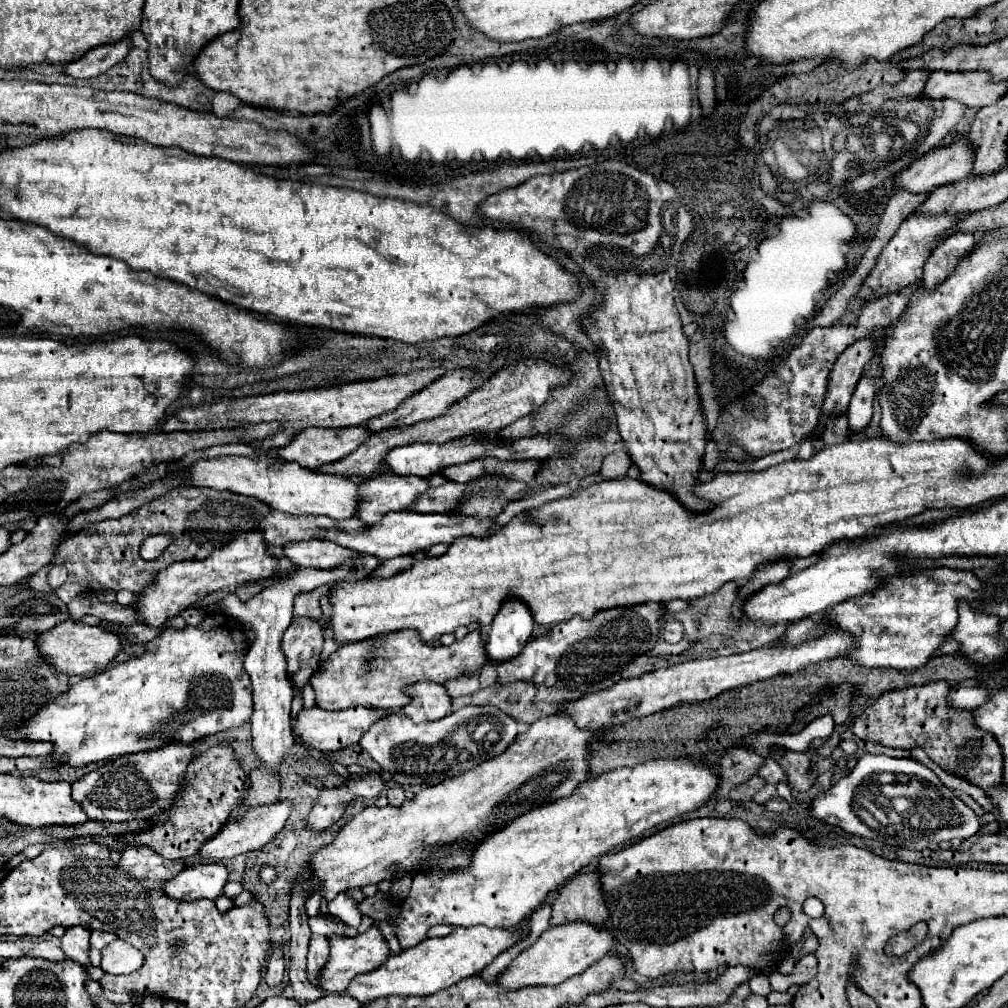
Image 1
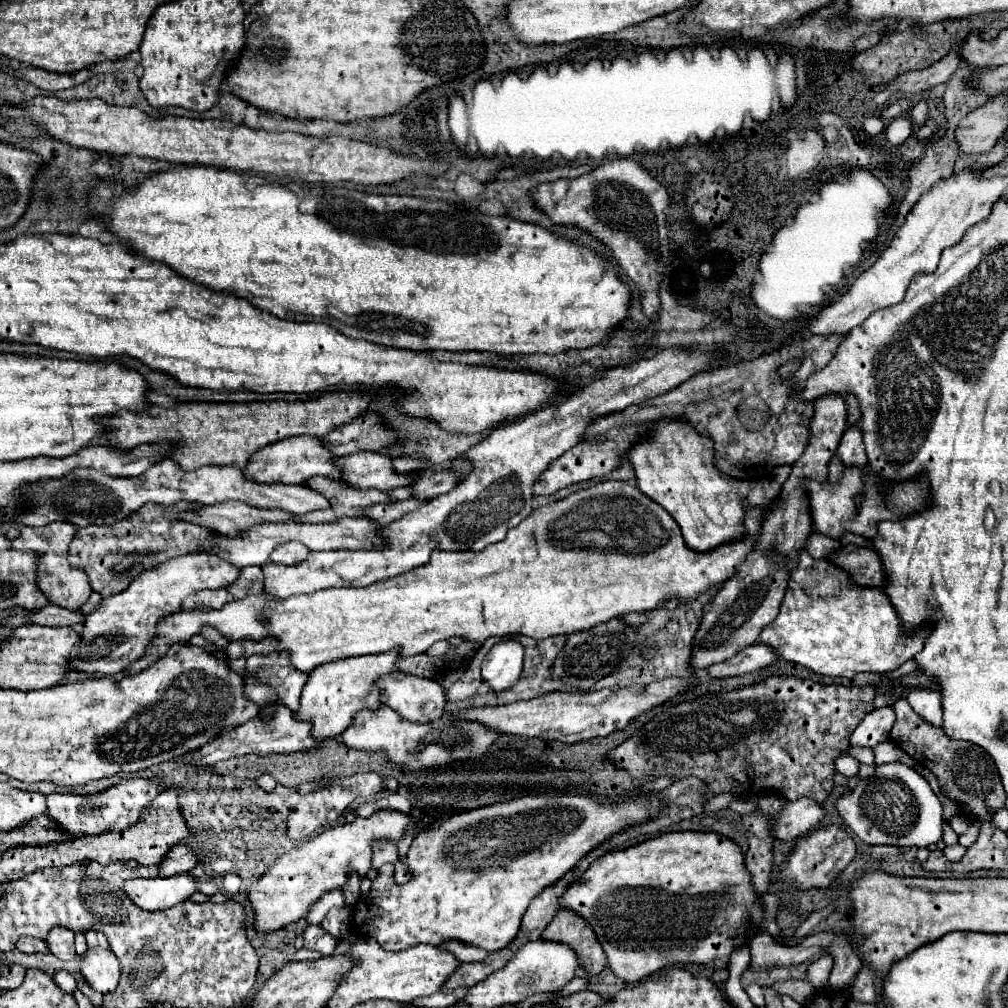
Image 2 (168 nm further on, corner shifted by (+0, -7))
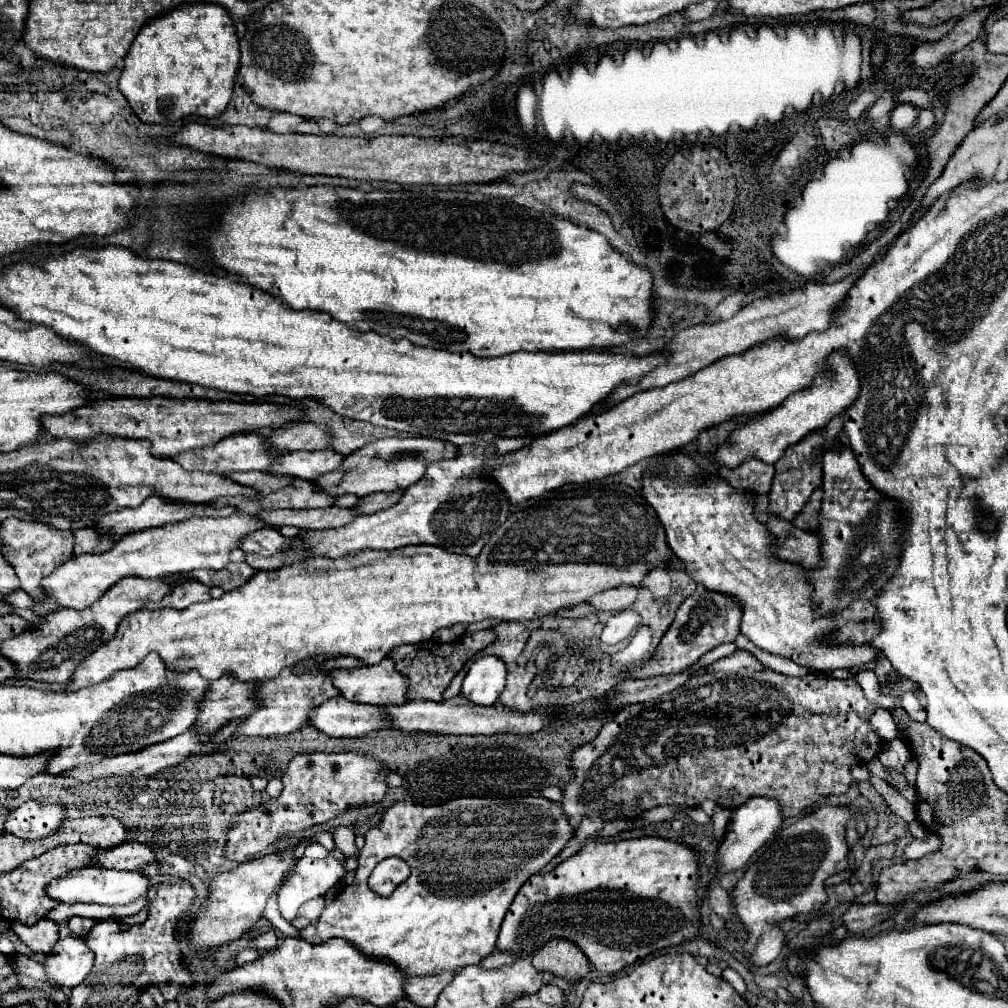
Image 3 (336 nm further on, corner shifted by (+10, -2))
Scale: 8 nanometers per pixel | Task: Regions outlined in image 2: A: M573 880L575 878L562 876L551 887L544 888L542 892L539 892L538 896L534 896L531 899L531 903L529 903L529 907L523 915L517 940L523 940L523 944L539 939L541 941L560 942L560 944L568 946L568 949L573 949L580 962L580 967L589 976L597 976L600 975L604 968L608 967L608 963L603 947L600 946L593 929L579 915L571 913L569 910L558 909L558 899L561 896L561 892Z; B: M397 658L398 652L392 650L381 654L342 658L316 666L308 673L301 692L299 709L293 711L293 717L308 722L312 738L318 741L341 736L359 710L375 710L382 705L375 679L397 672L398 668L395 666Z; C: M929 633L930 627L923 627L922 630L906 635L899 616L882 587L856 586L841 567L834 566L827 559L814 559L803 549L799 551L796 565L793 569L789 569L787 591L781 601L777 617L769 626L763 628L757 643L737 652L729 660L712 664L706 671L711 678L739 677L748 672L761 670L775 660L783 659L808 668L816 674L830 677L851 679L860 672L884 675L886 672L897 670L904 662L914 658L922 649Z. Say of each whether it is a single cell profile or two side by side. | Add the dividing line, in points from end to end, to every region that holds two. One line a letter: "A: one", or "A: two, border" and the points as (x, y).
A: two, border (558, 909), (540, 934), (540, 938)
B: one
C: two, border (757, 643), (768, 645), (778, 658)

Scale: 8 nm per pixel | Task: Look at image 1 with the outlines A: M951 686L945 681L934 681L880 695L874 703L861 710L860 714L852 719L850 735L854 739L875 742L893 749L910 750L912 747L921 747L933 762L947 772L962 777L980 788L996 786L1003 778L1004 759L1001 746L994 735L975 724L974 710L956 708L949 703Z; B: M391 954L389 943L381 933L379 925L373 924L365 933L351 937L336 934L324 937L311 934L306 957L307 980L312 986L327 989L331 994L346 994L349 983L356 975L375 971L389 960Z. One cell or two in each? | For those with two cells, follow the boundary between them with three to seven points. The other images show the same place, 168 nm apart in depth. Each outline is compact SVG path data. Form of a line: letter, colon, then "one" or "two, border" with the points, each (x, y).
A: one
B: two, border (328, 937), (329, 954), (322, 968), (319, 980), (320, 986)

